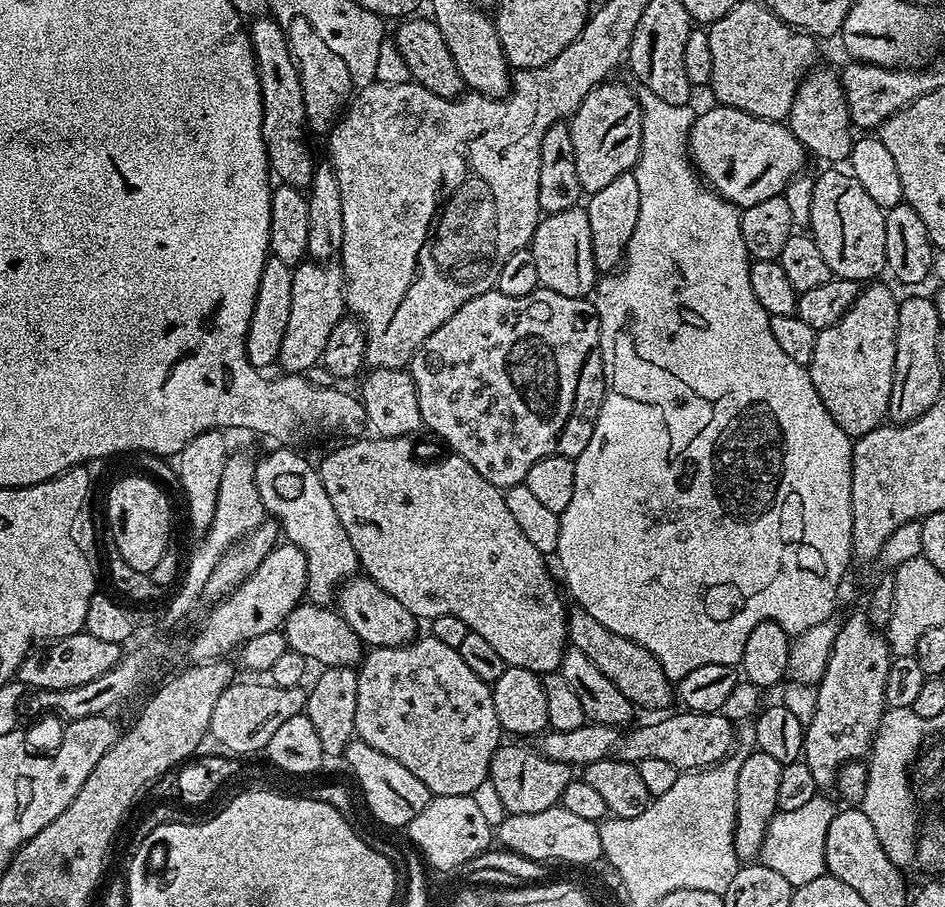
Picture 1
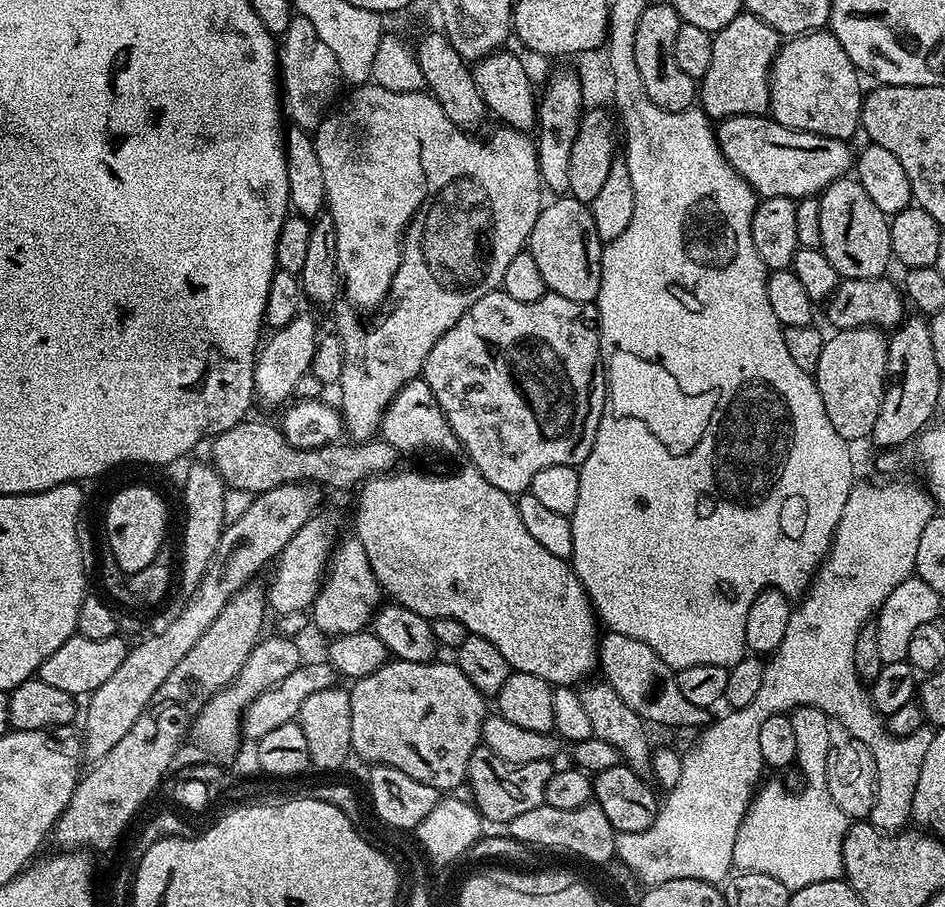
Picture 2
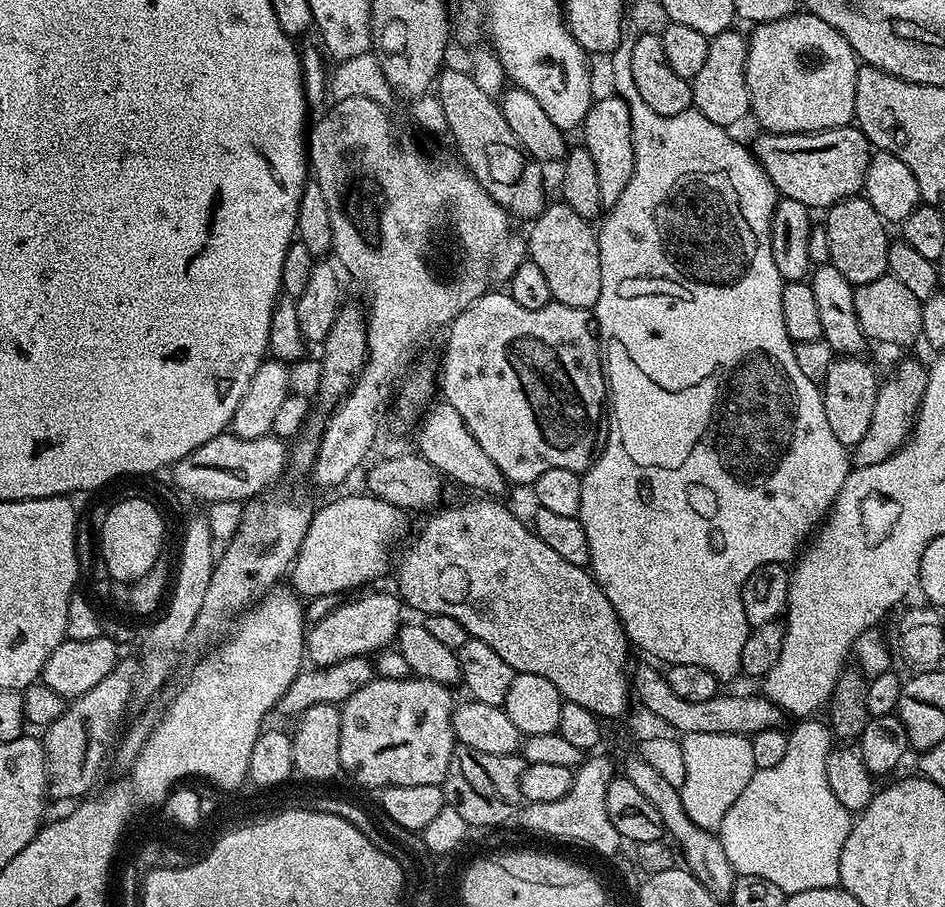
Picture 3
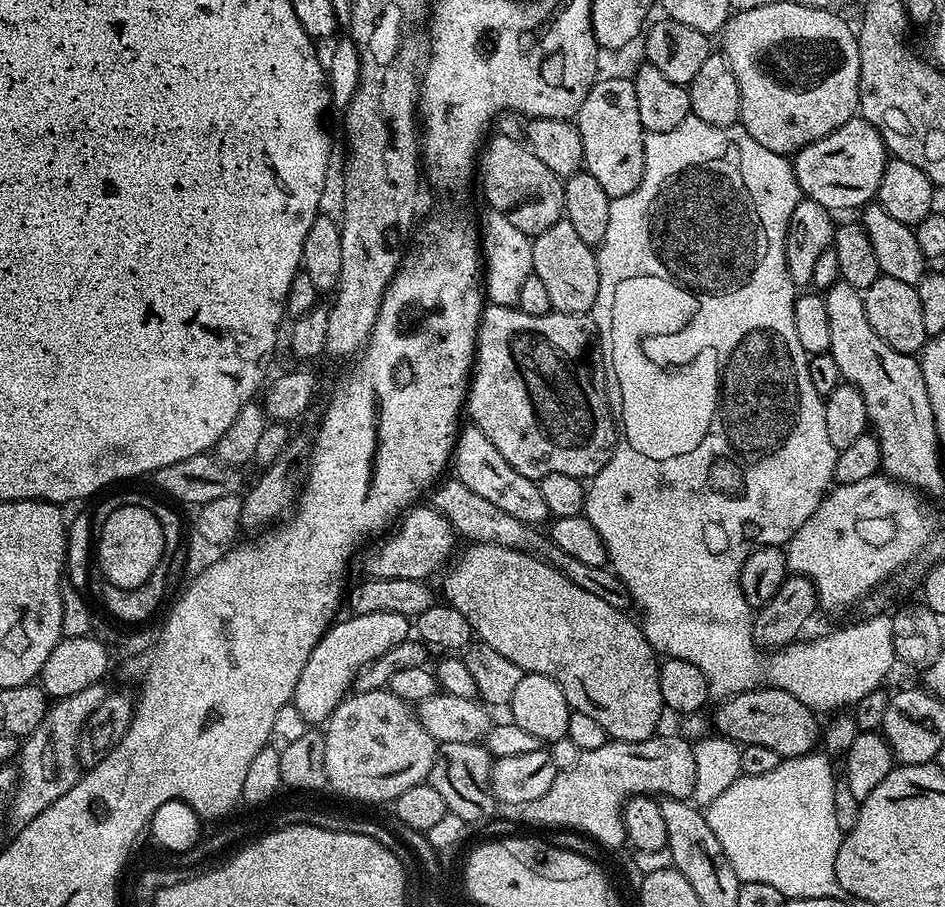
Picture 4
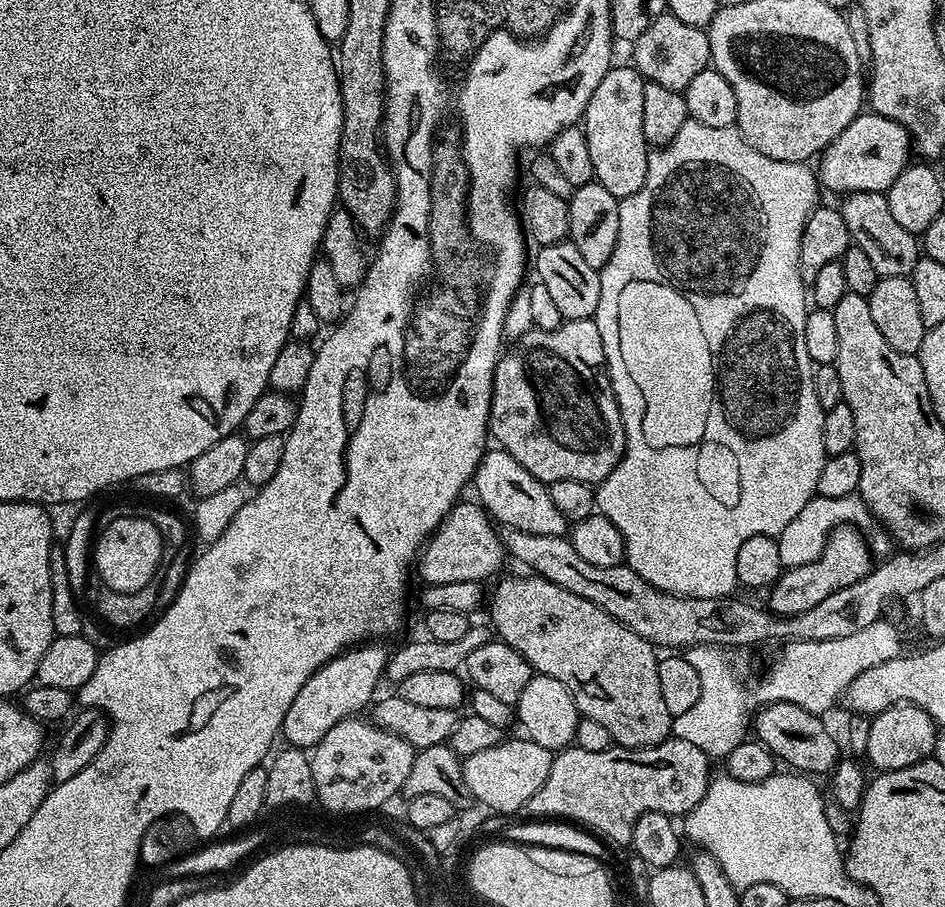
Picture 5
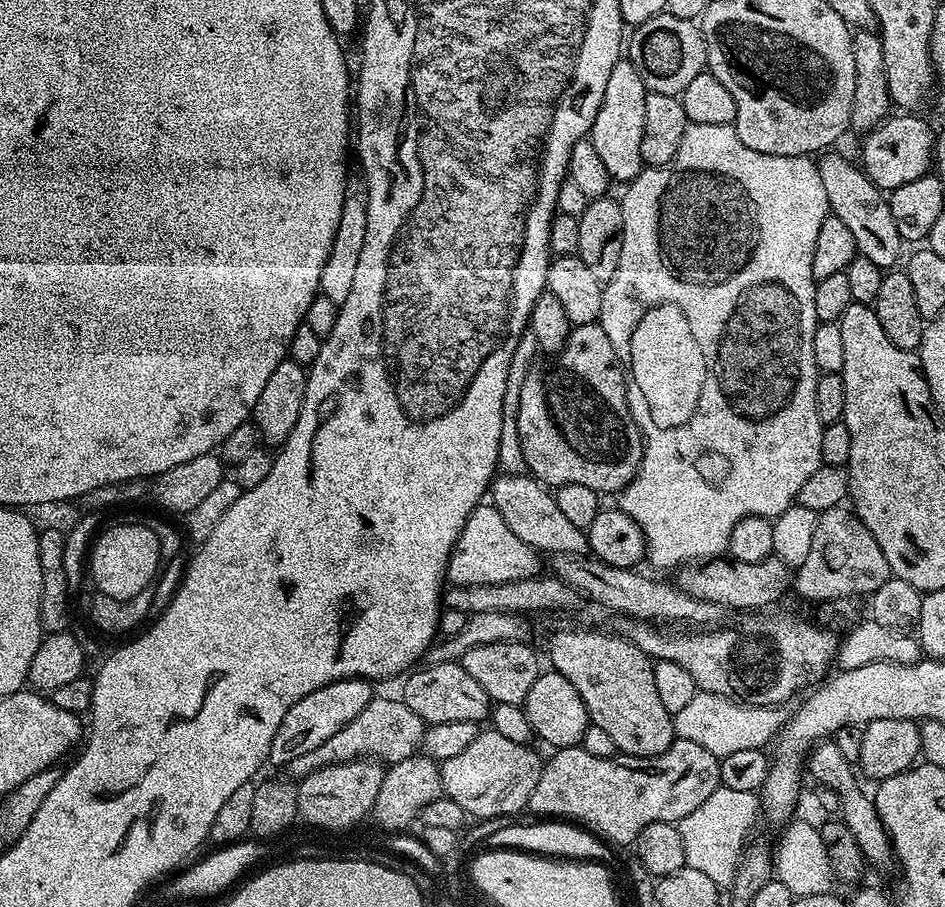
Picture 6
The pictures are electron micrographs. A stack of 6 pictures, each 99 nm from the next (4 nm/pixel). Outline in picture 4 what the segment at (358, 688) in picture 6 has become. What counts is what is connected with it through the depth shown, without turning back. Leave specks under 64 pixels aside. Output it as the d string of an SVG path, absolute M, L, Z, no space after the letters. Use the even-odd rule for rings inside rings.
M370 613L349 615L348 620L337 619L331 628L326 629L318 646L306 658L302 674L294 686L291 707L305 720L305 725L320 726L328 721L332 711L339 706L345 696L352 692L352 683L356 675L370 662L382 658L390 646L409 639L409 617L396 613Z

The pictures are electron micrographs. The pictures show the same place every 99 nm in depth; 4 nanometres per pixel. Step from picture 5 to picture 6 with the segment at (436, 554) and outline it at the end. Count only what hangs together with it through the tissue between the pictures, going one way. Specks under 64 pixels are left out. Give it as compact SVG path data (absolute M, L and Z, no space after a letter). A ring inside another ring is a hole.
M482 502L466 518L466 526L462 526L458 540L454 542L448 556L446 580L452 586L518 582L540 576L540 560L541 553L514 535L514 530L502 522L498 509L491 502Z

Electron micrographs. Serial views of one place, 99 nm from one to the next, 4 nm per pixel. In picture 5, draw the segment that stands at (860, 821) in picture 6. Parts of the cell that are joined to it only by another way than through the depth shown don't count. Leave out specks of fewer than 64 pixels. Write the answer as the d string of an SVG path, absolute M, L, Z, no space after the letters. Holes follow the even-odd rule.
M790 702L763 705L754 717L754 736L771 750L773 756L783 763L785 760L789 769L800 774L831 773L842 759L837 744L830 739L830 733L822 726L819 715Z

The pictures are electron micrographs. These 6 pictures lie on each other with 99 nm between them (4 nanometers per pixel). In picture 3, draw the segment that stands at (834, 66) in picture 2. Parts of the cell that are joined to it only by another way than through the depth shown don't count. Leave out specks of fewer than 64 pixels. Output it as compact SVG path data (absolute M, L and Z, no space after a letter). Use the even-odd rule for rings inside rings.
M797 10L784 20L775 20L774 22L755 25L751 31L752 36L750 32L750 35L747 37L746 86L748 87L750 102L752 103L751 115L754 117L754 120L756 116L757 122L761 124L761 129L764 132L777 132L780 136L794 134L795 132L825 132L831 128L847 128L853 123L856 115L854 98L856 97L858 57L856 51L850 46L850 42L846 42L846 38L842 34L838 34L838 30L834 30L834 26L830 26L830 22L822 22L822 18L813 16L807 10Z

